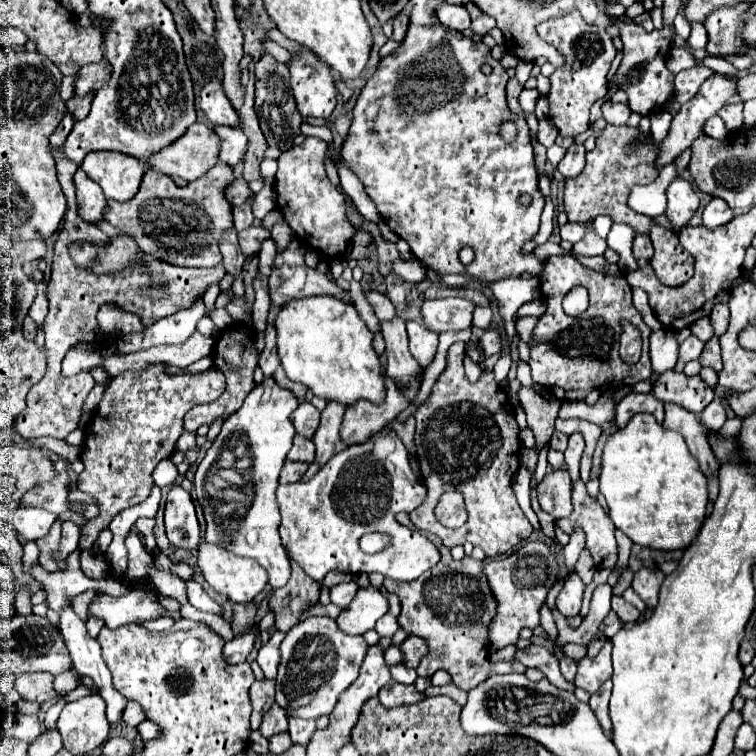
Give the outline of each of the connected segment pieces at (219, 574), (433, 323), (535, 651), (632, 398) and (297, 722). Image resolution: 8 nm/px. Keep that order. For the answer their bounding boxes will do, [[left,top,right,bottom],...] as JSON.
[[198,542,268,602],[420,298,474,334],[514,644,574,692],[616,394,664,428],[290,716,316,744]]

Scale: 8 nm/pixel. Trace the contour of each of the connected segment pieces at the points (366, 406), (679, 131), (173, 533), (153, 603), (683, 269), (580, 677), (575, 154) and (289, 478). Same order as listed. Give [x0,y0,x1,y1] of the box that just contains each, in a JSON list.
[[340,376,410,446],[660,72,738,166],[164,486,202,550],[88,588,166,630],[648,226,694,286],[574,638,612,694],[558,144,584,178],[280,460,308,484]]

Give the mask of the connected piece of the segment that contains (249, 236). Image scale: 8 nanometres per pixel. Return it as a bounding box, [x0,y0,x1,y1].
[238,226,270,256]

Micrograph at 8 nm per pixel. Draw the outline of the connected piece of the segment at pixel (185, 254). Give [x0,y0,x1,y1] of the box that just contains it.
[104,162,232,268]

